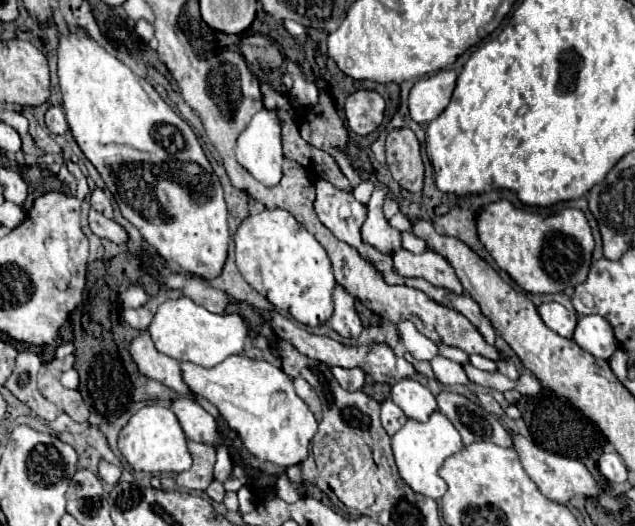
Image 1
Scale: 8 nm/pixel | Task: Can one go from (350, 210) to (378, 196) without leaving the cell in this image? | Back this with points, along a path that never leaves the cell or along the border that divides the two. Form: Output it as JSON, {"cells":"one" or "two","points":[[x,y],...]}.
{"cells":"two","points":[[367,205],[369,213],[361,228],[362,239],[366,243],[371,244],[371,246],[377,247],[381,252],[392,255]]}

